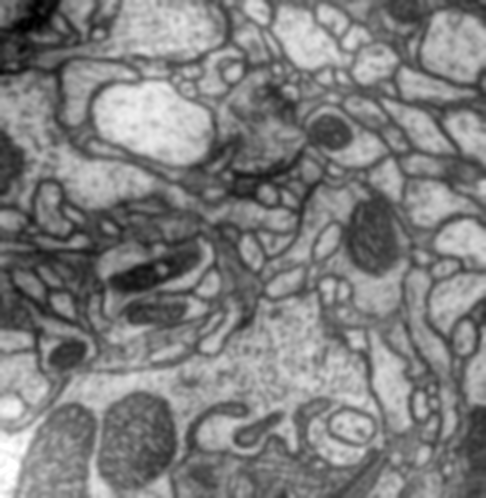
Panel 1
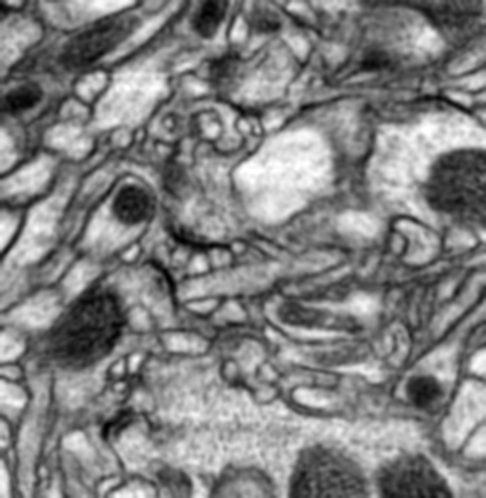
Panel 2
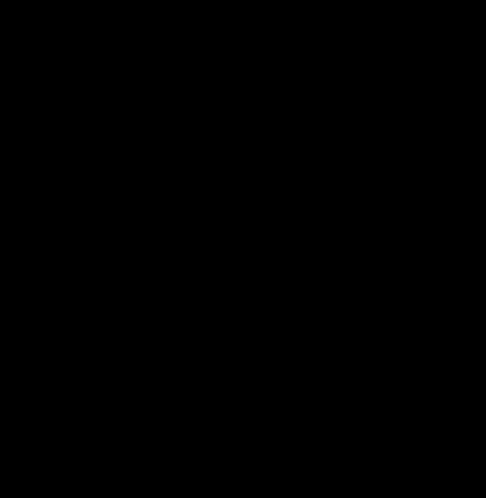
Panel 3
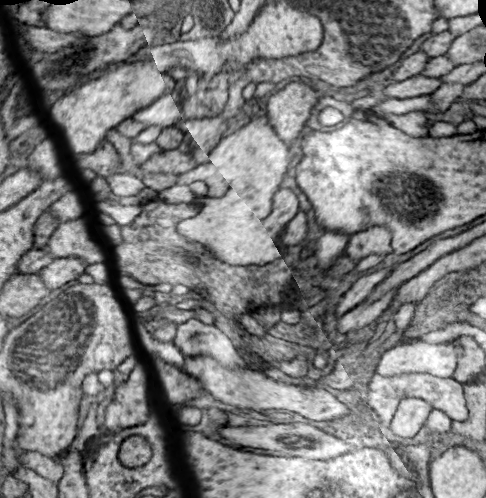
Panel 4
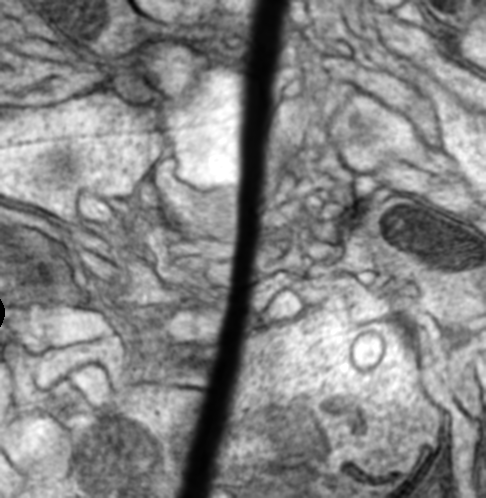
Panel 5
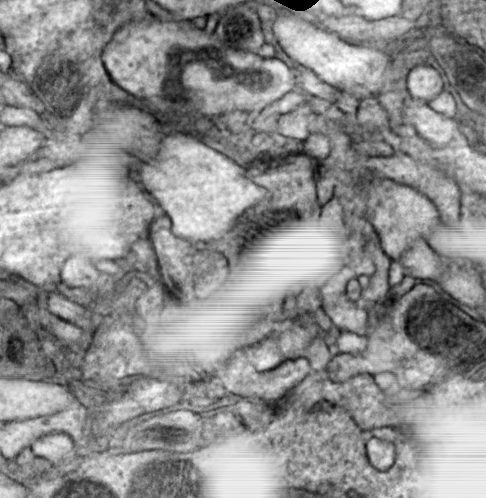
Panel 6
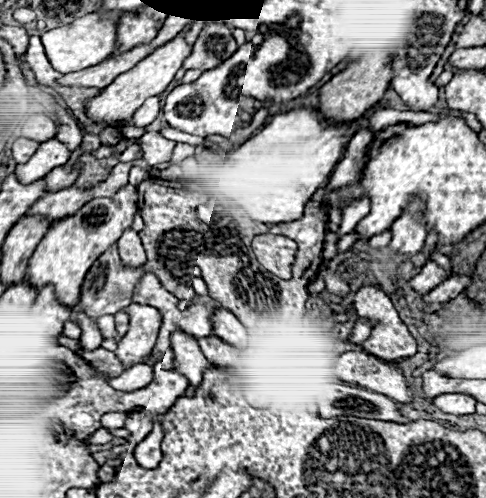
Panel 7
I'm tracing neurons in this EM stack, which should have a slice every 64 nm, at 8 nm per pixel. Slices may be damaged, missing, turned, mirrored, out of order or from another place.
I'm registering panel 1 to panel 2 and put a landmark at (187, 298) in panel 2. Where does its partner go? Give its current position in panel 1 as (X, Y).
(286, 232)

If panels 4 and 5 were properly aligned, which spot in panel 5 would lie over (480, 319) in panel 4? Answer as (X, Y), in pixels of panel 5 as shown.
(12, 293)

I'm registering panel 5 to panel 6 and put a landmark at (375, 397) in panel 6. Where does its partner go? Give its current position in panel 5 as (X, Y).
(360, 294)

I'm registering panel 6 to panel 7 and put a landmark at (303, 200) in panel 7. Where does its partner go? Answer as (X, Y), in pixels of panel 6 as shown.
(171, 214)

